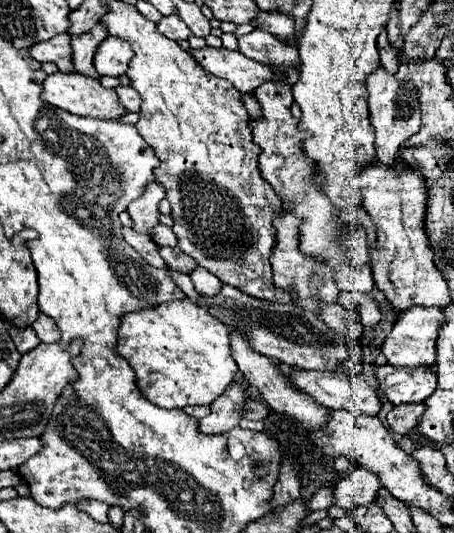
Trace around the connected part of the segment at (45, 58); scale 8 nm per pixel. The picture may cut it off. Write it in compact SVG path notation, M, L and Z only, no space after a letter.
M56 34L56 38L50 38L48 42L40 42L36 46L28 48L30 56L38 62L54 62L60 70L72 72L72 50L70 50L70 36L68 34Z

